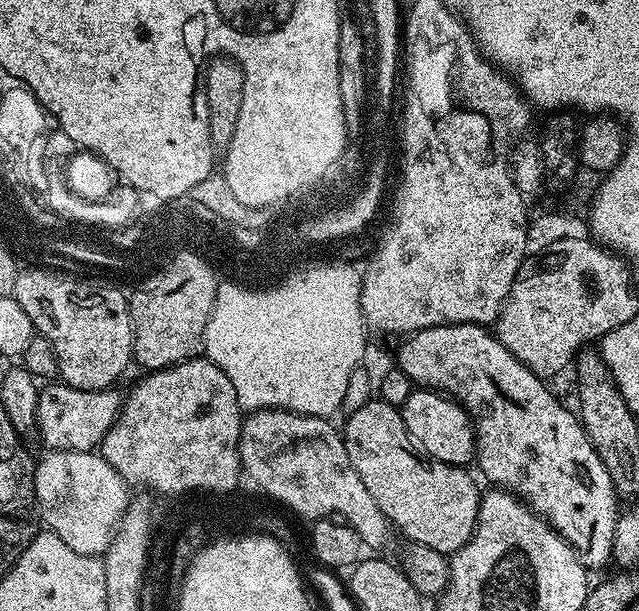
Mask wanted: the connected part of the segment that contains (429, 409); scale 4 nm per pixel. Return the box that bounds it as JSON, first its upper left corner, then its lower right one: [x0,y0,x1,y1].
[400,388,476,466]

